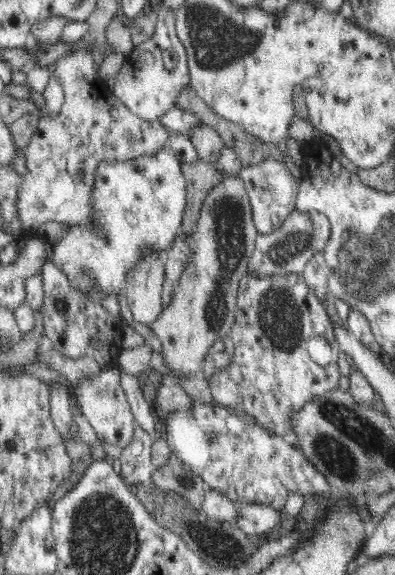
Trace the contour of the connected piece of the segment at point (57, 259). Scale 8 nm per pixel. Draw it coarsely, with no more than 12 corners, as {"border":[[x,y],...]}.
{"border":[[167,145],[104,161],[92,225],[47,243],[77,284],[118,296],[144,250],[182,228],[186,181]]}

